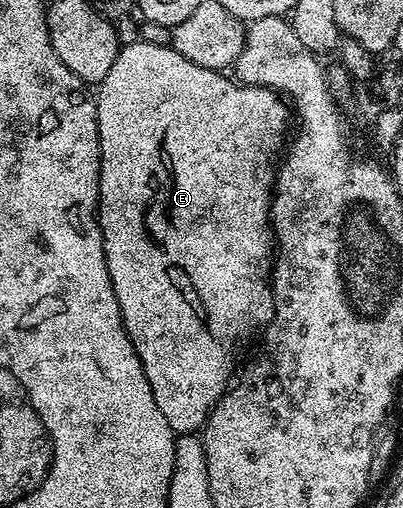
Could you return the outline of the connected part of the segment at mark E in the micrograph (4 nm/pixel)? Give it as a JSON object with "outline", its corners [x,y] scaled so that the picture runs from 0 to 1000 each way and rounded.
{"outline":[[[352,81],[320,83],[300,89],[298,108],[283,118],[273,142],[263,142],[258,156],[246,161],[241,177],[248,179],[236,179],[233,185],[248,270],[243,427],[258,474],[263,528],[273,535],[273,559],[283,567],[293,606],[303,614],[308,644],[352,709],[362,748],[372,748],[382,795],[392,795],[402,819],[412,819],[412,835],[422,835],[422,843],[434,846],[439,856],[486,854],[516,829],[516,813],[536,801],[546,781],[581,750],[581,738],[588,734],[586,711],[593,709],[596,695],[613,685],[615,671],[635,656],[638,663],[675,636],[675,624],[685,620],[685,593],[675,581],[675,384],[690,333],[685,317],[697,309],[717,270],[720,209],[687,179],[667,171],[610,169],[593,157],[578,157],[573,152],[566,156],[566,150],[541,138],[491,134],[491,126],[471,126],[462,110],[442,110],[442,102],[432,102],[424,91],[362,87]]]}

